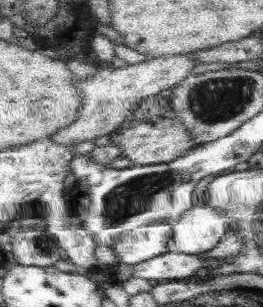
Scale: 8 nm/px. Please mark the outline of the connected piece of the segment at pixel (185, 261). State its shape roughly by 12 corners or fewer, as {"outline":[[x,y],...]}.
{"outline":[[173,251],[133,266],[133,277],[179,280],[210,261]]}

